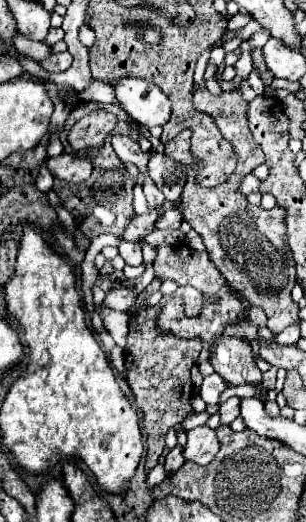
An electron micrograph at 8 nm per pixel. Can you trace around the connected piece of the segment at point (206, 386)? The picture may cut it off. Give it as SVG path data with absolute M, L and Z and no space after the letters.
M214 372L210 376L204 376L204 382L200 386L200 396L204 398L206 404L218 404L218 398L224 390L226 390L226 384L222 382L222 376Z

